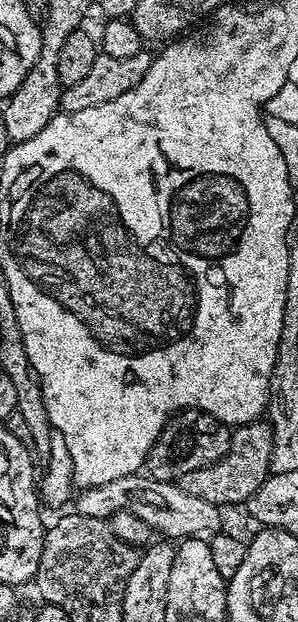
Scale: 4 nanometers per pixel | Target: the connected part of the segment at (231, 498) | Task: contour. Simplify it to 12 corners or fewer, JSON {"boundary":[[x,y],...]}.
{"boundary":[[272,425],[232,430],[232,449],[179,485],[221,508],[247,503],[270,473]]}

